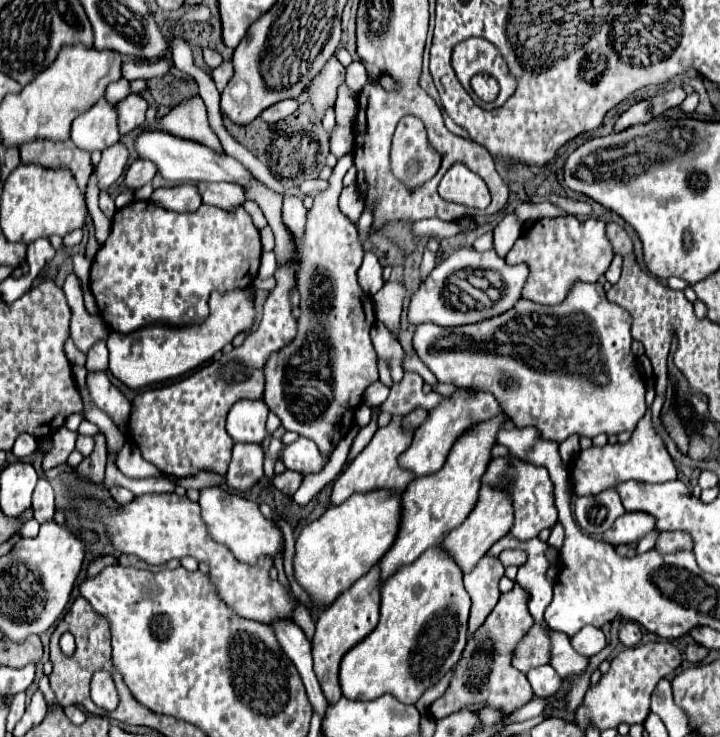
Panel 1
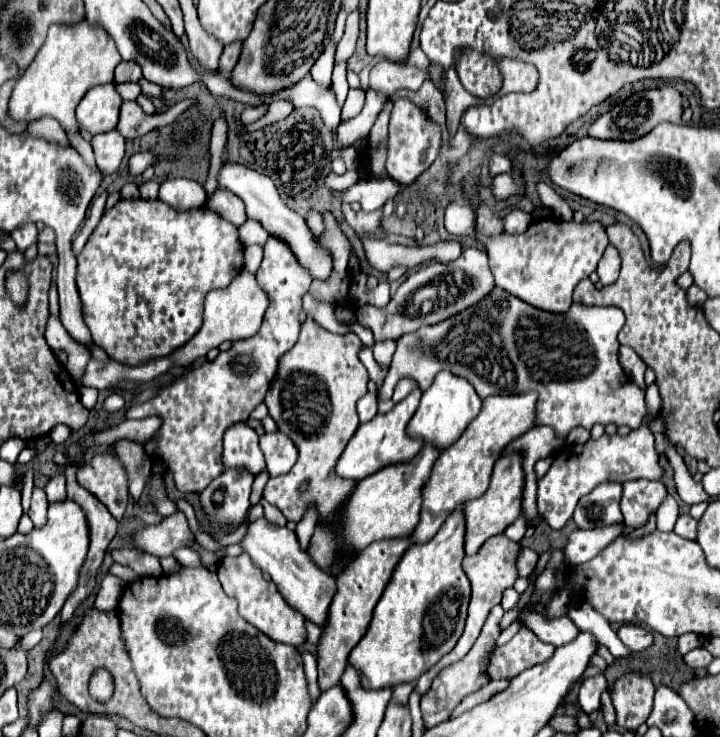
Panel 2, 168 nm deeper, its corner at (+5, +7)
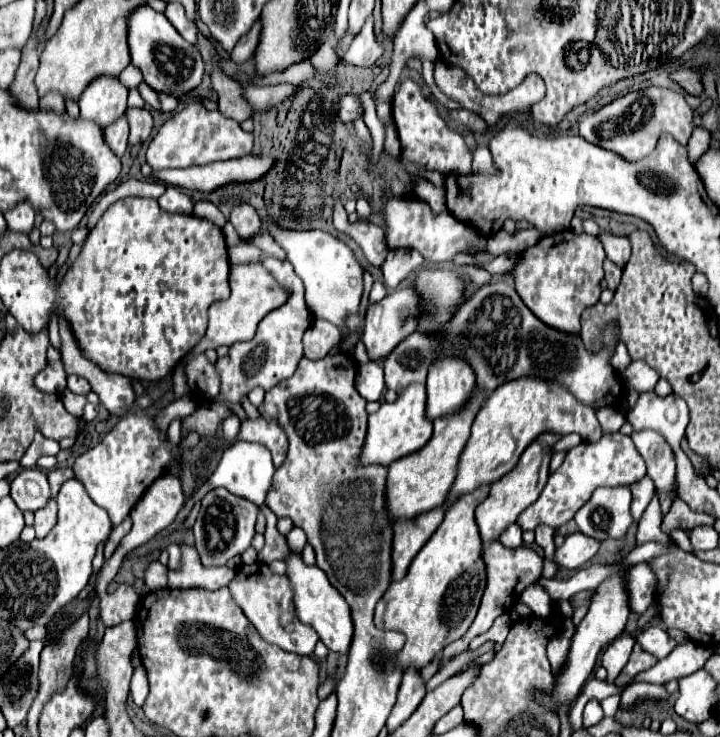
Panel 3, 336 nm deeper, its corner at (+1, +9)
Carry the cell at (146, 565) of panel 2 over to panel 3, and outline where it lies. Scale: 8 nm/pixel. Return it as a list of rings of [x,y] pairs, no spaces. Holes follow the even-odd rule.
[[[153,561],[145,571],[145,585],[151,591],[167,587],[167,567],[163,567],[159,561]]]

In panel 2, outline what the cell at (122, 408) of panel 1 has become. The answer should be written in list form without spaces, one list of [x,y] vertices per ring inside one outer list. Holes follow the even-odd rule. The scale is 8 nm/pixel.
[[[81,387],[79,389],[79,399],[87,409],[91,409],[97,403],[97,391],[93,387]]]

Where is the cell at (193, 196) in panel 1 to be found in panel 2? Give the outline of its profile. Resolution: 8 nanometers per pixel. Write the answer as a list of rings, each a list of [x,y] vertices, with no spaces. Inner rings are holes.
[[[169,179],[161,183],[159,199],[177,211],[187,211],[187,209],[203,207],[207,193],[193,179]]]

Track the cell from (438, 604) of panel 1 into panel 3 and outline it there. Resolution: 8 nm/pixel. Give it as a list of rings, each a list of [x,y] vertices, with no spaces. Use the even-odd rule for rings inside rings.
[[[483,485],[457,497],[449,505],[445,519],[433,537],[411,561],[407,575],[401,581],[391,583],[387,593],[377,603],[375,625],[379,625],[379,629],[399,631],[407,637],[403,651],[397,655],[397,665],[401,669],[421,669],[431,663],[441,649],[465,635],[477,615],[487,583],[487,571],[483,563],[483,541],[475,523],[475,507],[487,495],[489,485]]]

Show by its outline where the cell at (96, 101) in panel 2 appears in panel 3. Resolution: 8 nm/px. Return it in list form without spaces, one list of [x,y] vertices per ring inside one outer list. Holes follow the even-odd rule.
[[[95,77],[79,97],[81,117],[99,123],[101,127],[111,125],[127,109],[127,89],[117,77]]]

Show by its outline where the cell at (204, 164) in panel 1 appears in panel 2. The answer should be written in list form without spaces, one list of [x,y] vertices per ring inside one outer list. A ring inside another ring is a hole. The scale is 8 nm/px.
[[[223,161],[217,173],[217,181],[219,187],[233,191],[237,197],[243,199],[245,209],[247,209],[247,217],[261,221],[261,225],[271,233],[271,235],[279,235],[297,255],[297,259],[309,269],[313,279],[327,279],[331,273],[331,255],[327,251],[323,251],[315,241],[313,241],[313,233],[307,229],[305,219],[301,215],[297,215],[295,211],[291,211],[279,197],[279,193],[275,191],[275,185],[271,183],[271,179],[267,179],[267,175],[259,175],[255,169],[241,165],[241,163],[231,163],[231,161]]]

